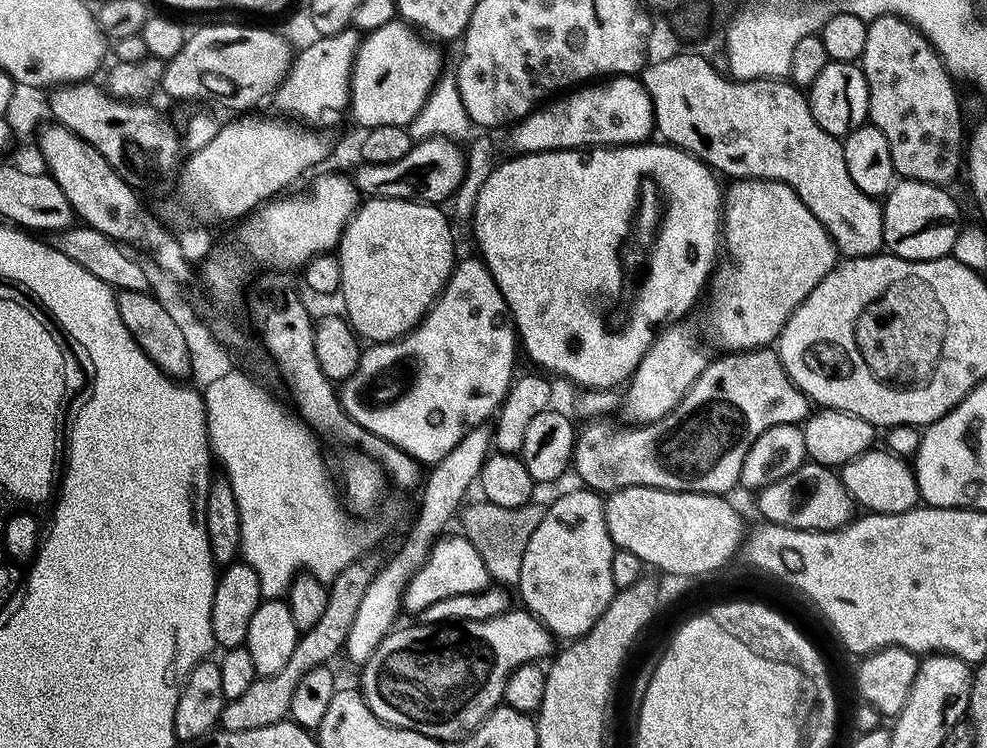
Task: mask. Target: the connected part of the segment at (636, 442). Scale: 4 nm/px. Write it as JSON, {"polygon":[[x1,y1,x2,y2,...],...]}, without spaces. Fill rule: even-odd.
{"polygon":[[753,348,751,352,737,352,735,354,721,355,721,360,713,359,704,369,702,374,694,382,694,386,690,386,690,390,682,398,682,402,678,402,678,406,670,414,663,416,661,420,655,420,653,424,645,424,643,426,624,426,628,428,620,428,617,432,612,432,612,428,606,422,588,422,585,428,579,429,576,438,576,451,574,453,574,472,580,475,579,483,585,488,591,488,593,492,601,494,609,494,622,490,624,487,654,487,661,488,664,491,674,492,701,492,728,494,732,487,740,484,740,475,742,474,742,462,746,458,746,454,750,450,753,442,762,434,766,434,766,430,770,430,779,424,799,425,801,421,809,415,810,401,803,392,797,388,796,383,788,376,788,372,784,368,784,363,780,361,779,351,767,348]]}

